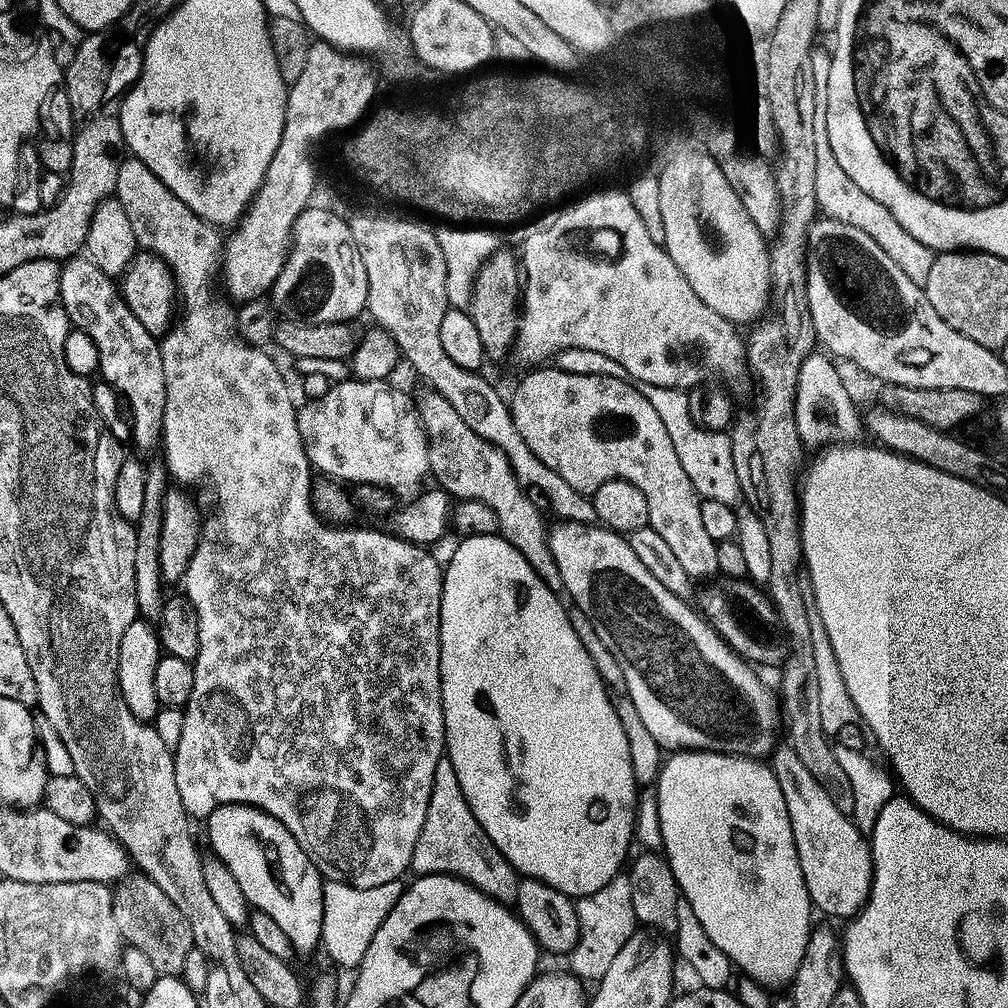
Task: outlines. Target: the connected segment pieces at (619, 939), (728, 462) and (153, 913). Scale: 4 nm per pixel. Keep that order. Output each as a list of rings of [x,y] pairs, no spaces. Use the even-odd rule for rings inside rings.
[[[621,874],[610,878],[610,882],[594,890],[594,894],[579,897],[575,905],[580,937],[571,952],[567,953],[567,967],[572,975],[580,977],[581,981],[599,982],[602,974],[606,974],[606,969],[614,962],[618,950],[622,950],[622,946],[626,946],[628,939],[638,930],[630,876]]]
[[[640,384],[639,389],[650,402],[650,406],[654,406],[658,418],[662,418],[663,424],[666,425],[666,434],[670,434],[670,442],[674,442],[678,462],[682,462],[682,470],[686,470],[686,478],[690,478],[697,496],[735,505],[741,499],[741,495],[738,474],[734,474],[731,435],[727,431],[715,432],[699,428],[690,418],[687,391],[653,384]]]
[[[129,874],[117,880],[112,893],[114,926],[118,926],[120,939],[125,945],[142,950],[154,964],[159,976],[179,976],[186,954],[194,946],[186,918],[166,898],[162,886],[143,874]]]

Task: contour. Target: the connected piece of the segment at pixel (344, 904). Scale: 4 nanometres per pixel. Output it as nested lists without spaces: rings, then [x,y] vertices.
[[[325,880],[322,934],[320,935],[323,951],[328,951],[329,958],[344,968],[352,970],[359,966],[366,946],[370,946],[370,938],[378,934],[378,926],[386,922],[386,914],[394,910],[404,889],[405,885],[400,880],[391,880],[382,886],[369,888],[350,886],[337,880]]]

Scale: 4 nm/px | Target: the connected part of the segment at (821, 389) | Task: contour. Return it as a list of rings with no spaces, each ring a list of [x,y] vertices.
[[[813,352],[803,360],[795,392],[795,425],[801,443],[810,450],[833,444],[857,443],[864,434],[863,417],[836,374],[835,361],[829,355],[822,354]]]

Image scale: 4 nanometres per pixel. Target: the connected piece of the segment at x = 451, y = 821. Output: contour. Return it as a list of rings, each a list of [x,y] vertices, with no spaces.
[[[441,758],[434,770],[434,786],[430,786],[430,806],[426,806],[426,822],[422,822],[422,834],[414,846],[410,865],[416,876],[457,876],[472,884],[492,900],[515,901],[521,877],[506,862],[506,858],[490,842],[486,830],[478,826],[474,810],[466,806],[466,794],[458,786],[458,774],[446,758]]]

